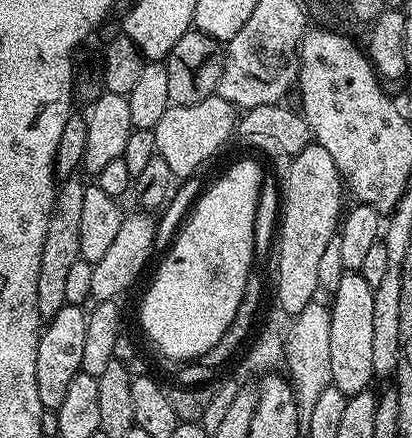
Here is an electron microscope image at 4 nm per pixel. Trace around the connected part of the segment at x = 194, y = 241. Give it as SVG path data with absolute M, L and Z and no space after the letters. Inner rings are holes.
M241 159L238 163L233 163L201 196L197 199L197 204L193 207L193 212L189 215L189 220L181 227L181 232L177 235L177 240L173 243L173 248L165 255L165 260L157 267L157 272L153 275L153 284L145 291L145 300L141 303L141 327L145 330L145 335L166 355L169 359L193 359L200 360L201 355L207 353L215 345L223 333L227 332L235 317L236 310L243 301L243 293L247 289L247 277L254 270L253 267L253 238L257 235L257 202L261 199L261 167L253 159Z

